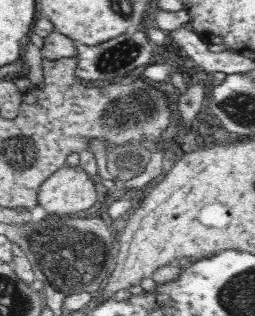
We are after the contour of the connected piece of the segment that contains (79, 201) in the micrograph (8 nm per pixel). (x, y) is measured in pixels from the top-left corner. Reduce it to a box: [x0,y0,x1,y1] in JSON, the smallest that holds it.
[37,166,95,217]

